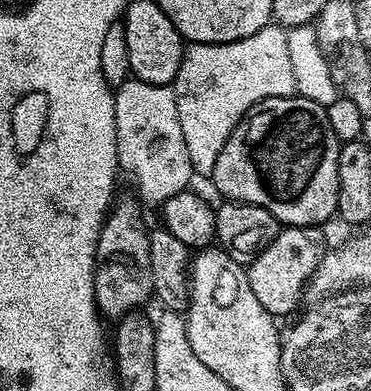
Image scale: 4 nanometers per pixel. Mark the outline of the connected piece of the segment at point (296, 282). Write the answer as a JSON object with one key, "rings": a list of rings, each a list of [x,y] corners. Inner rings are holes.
{"rings":[[[283,226],[279,235],[246,267],[249,288],[253,288],[253,296],[257,296],[265,312],[280,316],[300,309],[299,301],[304,301],[307,284],[325,253],[325,245],[315,234],[318,233],[306,226]]]}

